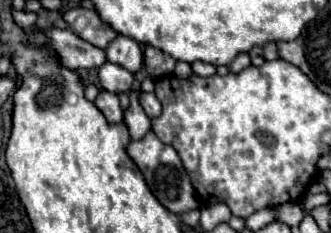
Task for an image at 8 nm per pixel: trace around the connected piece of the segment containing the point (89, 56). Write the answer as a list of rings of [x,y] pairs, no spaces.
[[[68,28],[52,30],[50,46],[56,52],[56,56],[60,58],[62,66],[66,66],[68,70],[76,70],[76,72],[82,68],[90,70],[90,68],[98,68],[100,64],[106,62],[104,50],[80,40]]]

